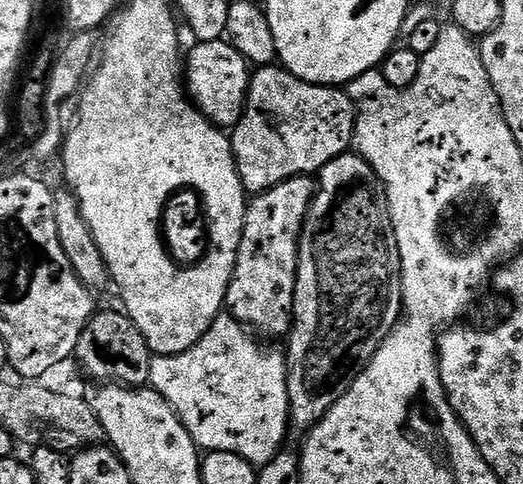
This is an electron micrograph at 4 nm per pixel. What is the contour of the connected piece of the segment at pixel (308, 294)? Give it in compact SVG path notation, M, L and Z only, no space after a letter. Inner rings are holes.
M348 151L319 170L315 198L311 201L311 209L307 212L307 221L303 224L303 233L299 236L299 274L295 284L295 316L289 334L291 343L285 347L287 405L291 408L291 421L297 428L303 429L302 431L310 431L319 424L321 418L345 396L349 387L353 387L356 379L369 367L369 363L377 355L379 348L386 343L387 338L391 336L403 316L403 255L393 227L387 189L383 186L383 180L375 174L367 160L360 157L358 152Z

